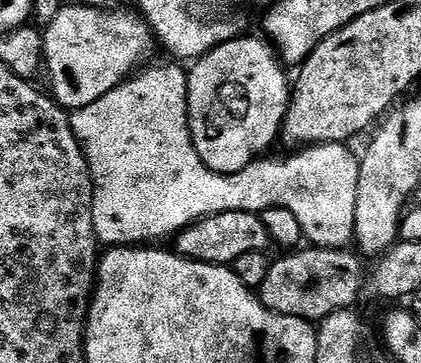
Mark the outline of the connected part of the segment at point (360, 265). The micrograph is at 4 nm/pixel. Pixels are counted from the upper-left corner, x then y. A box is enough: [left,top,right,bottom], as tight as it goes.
[259,246,366,322]

